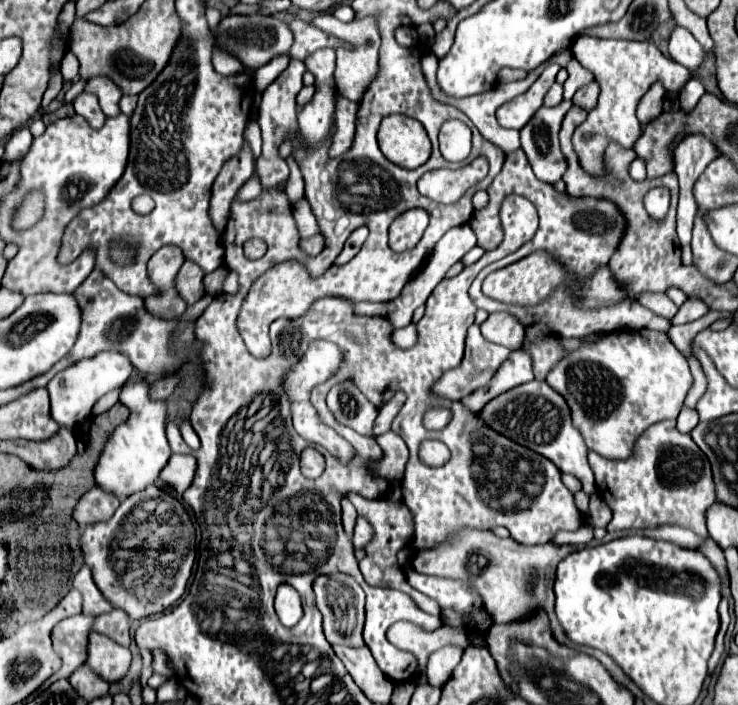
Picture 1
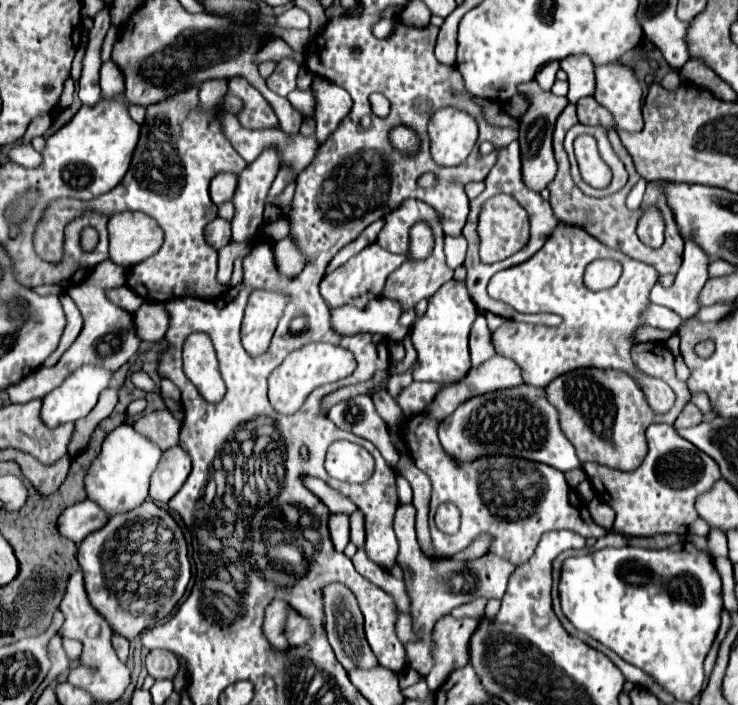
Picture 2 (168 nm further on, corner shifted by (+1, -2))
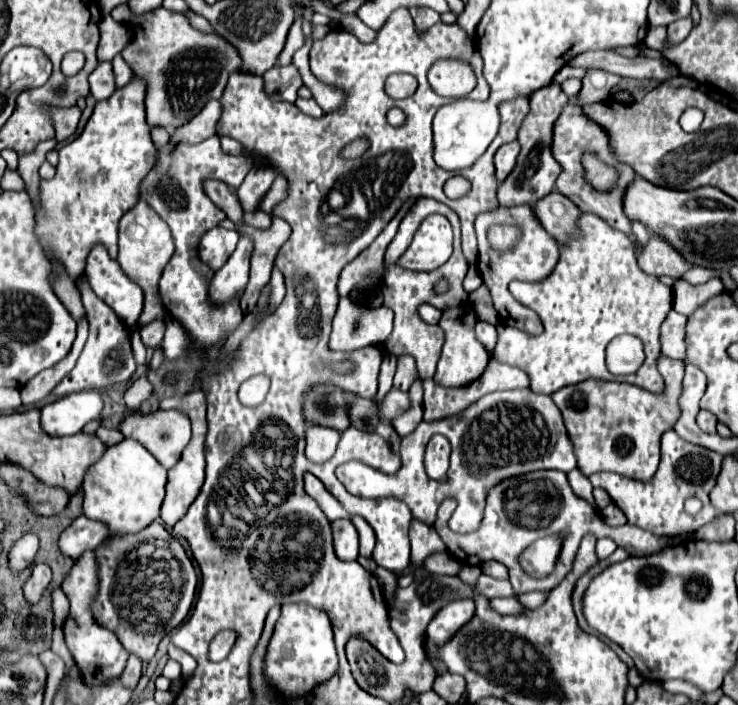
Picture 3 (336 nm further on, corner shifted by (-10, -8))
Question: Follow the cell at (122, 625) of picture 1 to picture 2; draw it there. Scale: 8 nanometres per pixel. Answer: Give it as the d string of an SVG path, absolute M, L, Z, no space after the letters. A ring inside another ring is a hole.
M113 634L113 648L115 648L117 656L119 656L123 662L127 662L127 656L129 656L129 640L125 640L125 638L119 636L119 634Z

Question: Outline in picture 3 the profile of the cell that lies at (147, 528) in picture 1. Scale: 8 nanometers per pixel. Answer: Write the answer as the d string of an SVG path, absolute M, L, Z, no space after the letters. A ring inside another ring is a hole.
M152 522L138 534L110 538L96 550L96 556L100 566L100 590L92 604L96 622L112 630L130 654L150 662L160 640L190 612L196 592L196 572L190 558L160 522Z

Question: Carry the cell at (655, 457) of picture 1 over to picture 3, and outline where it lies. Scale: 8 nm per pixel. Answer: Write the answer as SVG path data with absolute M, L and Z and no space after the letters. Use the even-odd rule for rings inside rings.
M668 430L662 436L662 460L660 460L658 472L650 482L630 480L626 476L612 474L612 472L592 474L590 482L592 482L592 486L604 488L610 494L612 502L626 514L628 524L648 530L654 536L674 536L680 532L696 532L700 526L704 526L716 518L718 512L710 504L708 494L716 484L720 466L722 466L720 454L716 454L708 448L690 444L690 442L682 440L674 430ZM692 496L700 498L704 504L704 508L694 516L690 516L684 510L684 502Z

